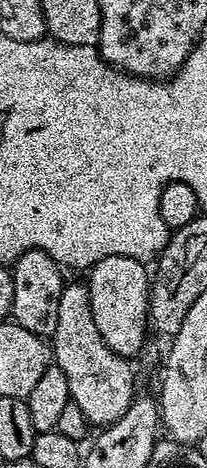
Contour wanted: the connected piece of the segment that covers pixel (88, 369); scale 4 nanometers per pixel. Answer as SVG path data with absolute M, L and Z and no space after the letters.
M63 283L60 294L60 314L56 314L56 330L52 337L52 360L53 363L64 370L68 377L68 390L73 404L84 410L84 418L94 426L109 426L117 422L128 410L128 406L136 398L134 392L134 368L129 359L121 356L104 338L100 338L100 330L96 326L96 318L92 318L92 302L90 301L85 283Z

